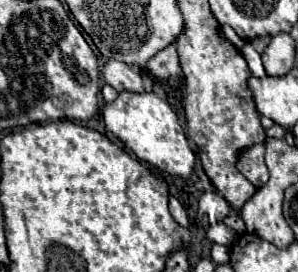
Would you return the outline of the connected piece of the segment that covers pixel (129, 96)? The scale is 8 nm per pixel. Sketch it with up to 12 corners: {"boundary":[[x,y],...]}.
{"boundary":[[122,91],[106,129],[140,161],[190,177],[186,131],[158,93]]}

